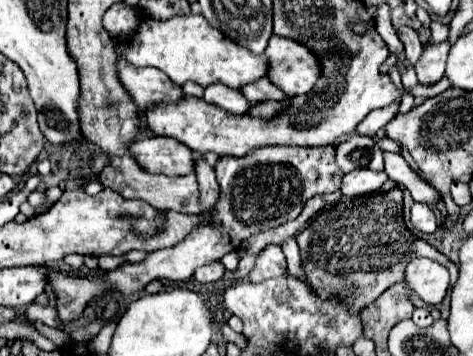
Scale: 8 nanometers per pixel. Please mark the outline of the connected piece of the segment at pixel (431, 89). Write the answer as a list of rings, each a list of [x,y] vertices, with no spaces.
[[[442,78],[442,80],[440,80],[438,84],[434,84],[434,86],[426,86],[418,83],[416,88],[413,88],[412,90],[406,90],[404,88],[404,92],[409,93],[414,96],[414,98],[432,98],[432,96],[436,96],[436,94],[444,92],[448,86],[450,86],[448,78]]]

